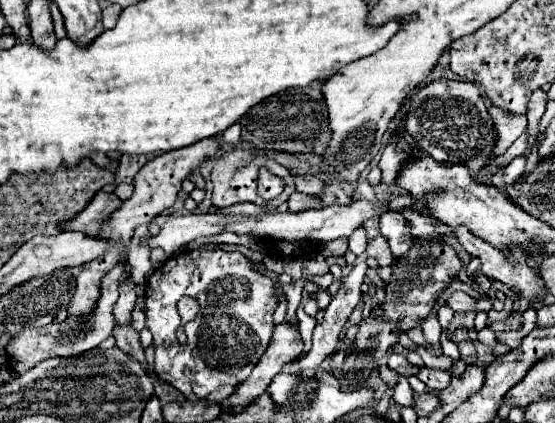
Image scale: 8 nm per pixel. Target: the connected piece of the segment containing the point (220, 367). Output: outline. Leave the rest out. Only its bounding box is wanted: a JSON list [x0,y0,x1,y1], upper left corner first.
[145,248,279,402]

